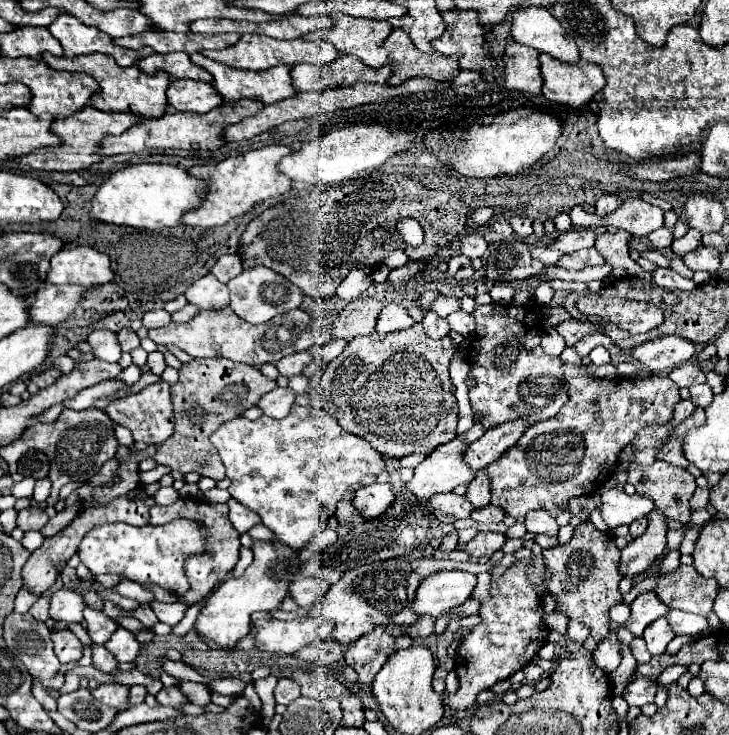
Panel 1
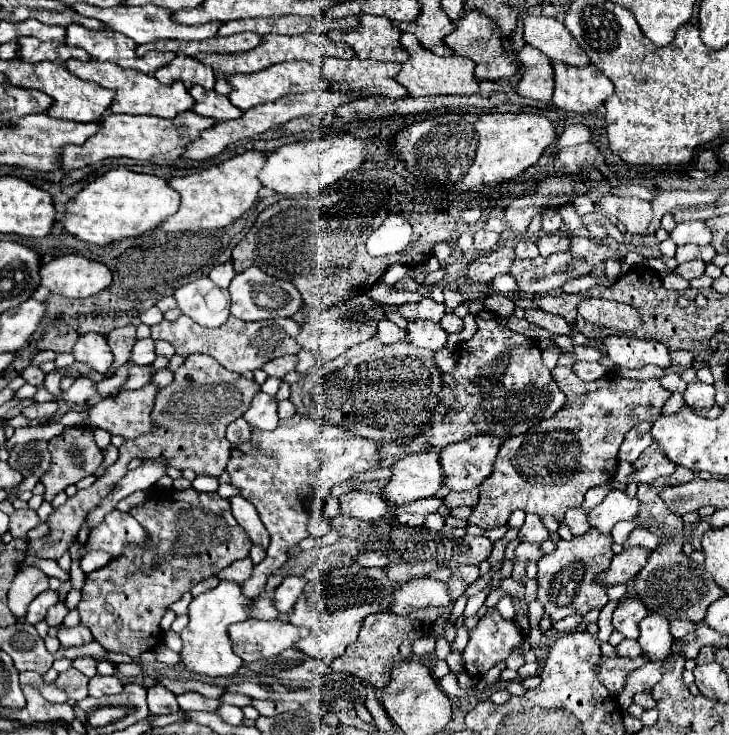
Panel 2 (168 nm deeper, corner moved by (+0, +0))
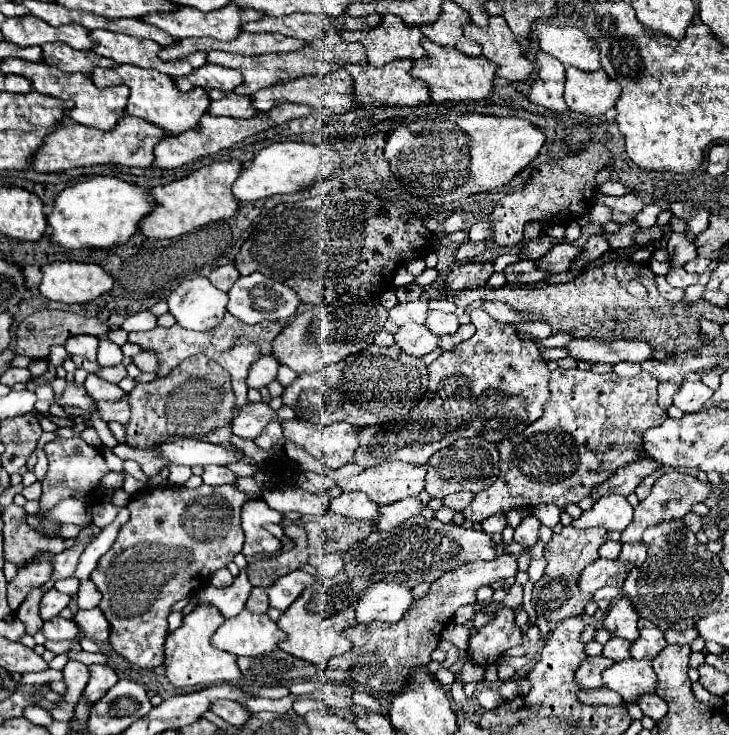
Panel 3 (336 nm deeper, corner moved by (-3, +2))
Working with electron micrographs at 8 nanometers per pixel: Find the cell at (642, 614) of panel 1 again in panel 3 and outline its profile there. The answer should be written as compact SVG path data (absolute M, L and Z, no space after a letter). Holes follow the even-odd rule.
M623 596L613 602L607 618L603 620L603 628L609 630L613 636L621 636L633 642L639 638L637 620L639 620L639 614L635 612L633 604Z

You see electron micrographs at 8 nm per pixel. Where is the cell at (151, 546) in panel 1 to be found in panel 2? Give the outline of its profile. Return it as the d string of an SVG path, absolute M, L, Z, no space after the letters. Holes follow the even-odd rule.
M118 510L106 514L102 524L96 526L88 536L88 550L104 550L112 558L118 558L128 544L148 546L146 532L138 520Z

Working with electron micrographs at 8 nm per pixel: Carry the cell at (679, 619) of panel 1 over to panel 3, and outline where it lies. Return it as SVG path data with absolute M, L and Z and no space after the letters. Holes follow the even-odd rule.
M687 628L687 630L667 630L665 632L665 640L669 644L691 644L697 638L697 630L695 628Z

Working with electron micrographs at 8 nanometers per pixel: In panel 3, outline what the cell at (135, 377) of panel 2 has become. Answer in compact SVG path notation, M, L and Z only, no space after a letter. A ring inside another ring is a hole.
M117 364L117 366L111 366L111 368L101 368L101 370L97 372L97 376L109 380L111 384L119 384L119 382L127 376L127 370L125 370L123 364Z

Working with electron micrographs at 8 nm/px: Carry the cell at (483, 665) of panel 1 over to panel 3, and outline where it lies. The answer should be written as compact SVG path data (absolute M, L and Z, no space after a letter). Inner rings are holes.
M503 606L495 612L495 618L489 620L489 624L479 628L469 638L467 654L479 666L495 664L501 654L505 654L509 648L519 646L521 638L523 634L515 624L515 612Z

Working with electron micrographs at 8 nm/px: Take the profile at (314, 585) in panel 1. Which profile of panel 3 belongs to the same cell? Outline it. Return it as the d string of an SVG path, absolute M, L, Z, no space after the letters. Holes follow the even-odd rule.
M295 570L295 572L279 578L273 586L267 588L271 606L285 612L299 598L299 594L313 582L315 582L315 578L303 570Z

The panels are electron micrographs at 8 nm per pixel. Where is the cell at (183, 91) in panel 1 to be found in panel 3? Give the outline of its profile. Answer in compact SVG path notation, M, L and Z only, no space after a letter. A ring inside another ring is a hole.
M213 89L208 91L208 95L210 97L210 106L209 114L211 116L231 116L231 118L251 118L257 110L251 106L251 102L249 102L249 98L247 96L239 96L239 94L233 94L233 92L227 92L223 94L223 92L219 90L214 90L216 93L216 98L213 98Z

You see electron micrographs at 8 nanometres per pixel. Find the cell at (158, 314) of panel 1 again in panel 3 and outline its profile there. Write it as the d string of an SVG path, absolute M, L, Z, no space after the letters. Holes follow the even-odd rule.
M143 310L143 312L131 316L129 320L125 320L121 328L127 332L133 332L133 330L149 330L153 326L157 326L157 316L151 310Z

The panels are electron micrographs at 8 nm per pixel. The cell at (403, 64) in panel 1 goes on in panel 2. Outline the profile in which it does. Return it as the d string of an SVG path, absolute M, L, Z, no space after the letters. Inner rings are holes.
M402 34L400 38L402 46L406 48L406 52L410 54L408 64L402 64L402 70L398 72L396 80L400 80L400 84L410 92L410 96L440 96L440 94L454 94L454 96L470 96L478 92L478 78L474 76L474 62L464 58L464 56L448 56L448 58L440 58L432 52L428 52L426 48L422 48L422 44L416 40L416 36L412 34Z

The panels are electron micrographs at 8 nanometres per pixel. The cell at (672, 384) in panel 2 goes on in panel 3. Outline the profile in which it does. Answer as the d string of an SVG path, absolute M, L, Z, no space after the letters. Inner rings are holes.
M661 382L659 384L659 406L669 406L673 402L673 396L679 392L679 386L673 382Z

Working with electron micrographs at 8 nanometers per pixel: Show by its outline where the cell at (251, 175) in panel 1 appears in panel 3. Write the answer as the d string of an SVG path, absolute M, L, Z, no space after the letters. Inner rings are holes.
M239 160L213 162L189 174L187 178L151 188L149 192L153 194L157 208L155 214L147 216L143 220L143 226L139 228L143 228L143 234L147 238L175 238L211 222L229 220L239 210L239 202L235 200L231 188L241 172L243 172L243 164Z

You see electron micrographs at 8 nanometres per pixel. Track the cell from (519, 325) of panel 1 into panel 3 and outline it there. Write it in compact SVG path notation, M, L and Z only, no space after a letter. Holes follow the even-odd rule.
M481 308L469 316L477 328L475 334L429 364L429 390L419 408L407 418L361 428L361 448L355 454L359 466L369 468L385 460L425 464L435 452L451 446L457 438L481 436L497 444L541 418L543 406L551 400L547 390L551 372L535 344L519 338L511 324L493 320Z

